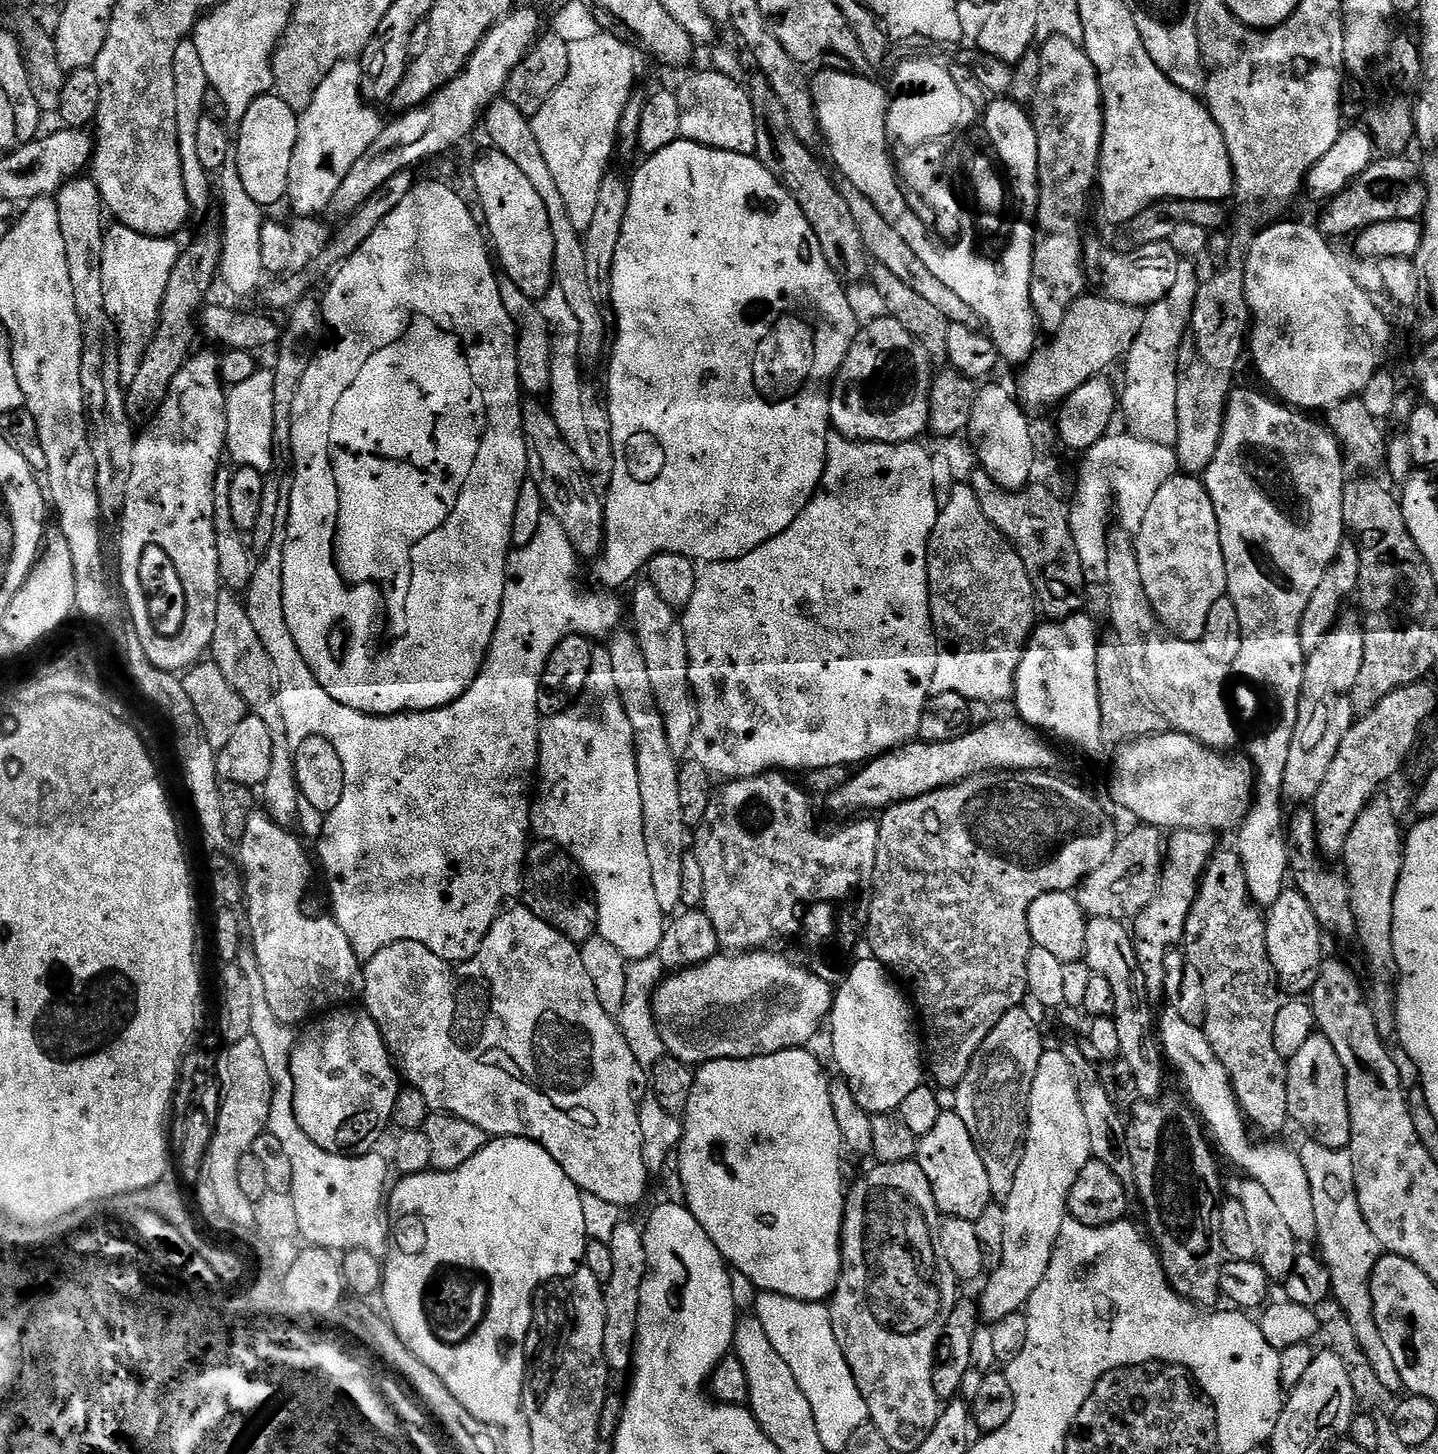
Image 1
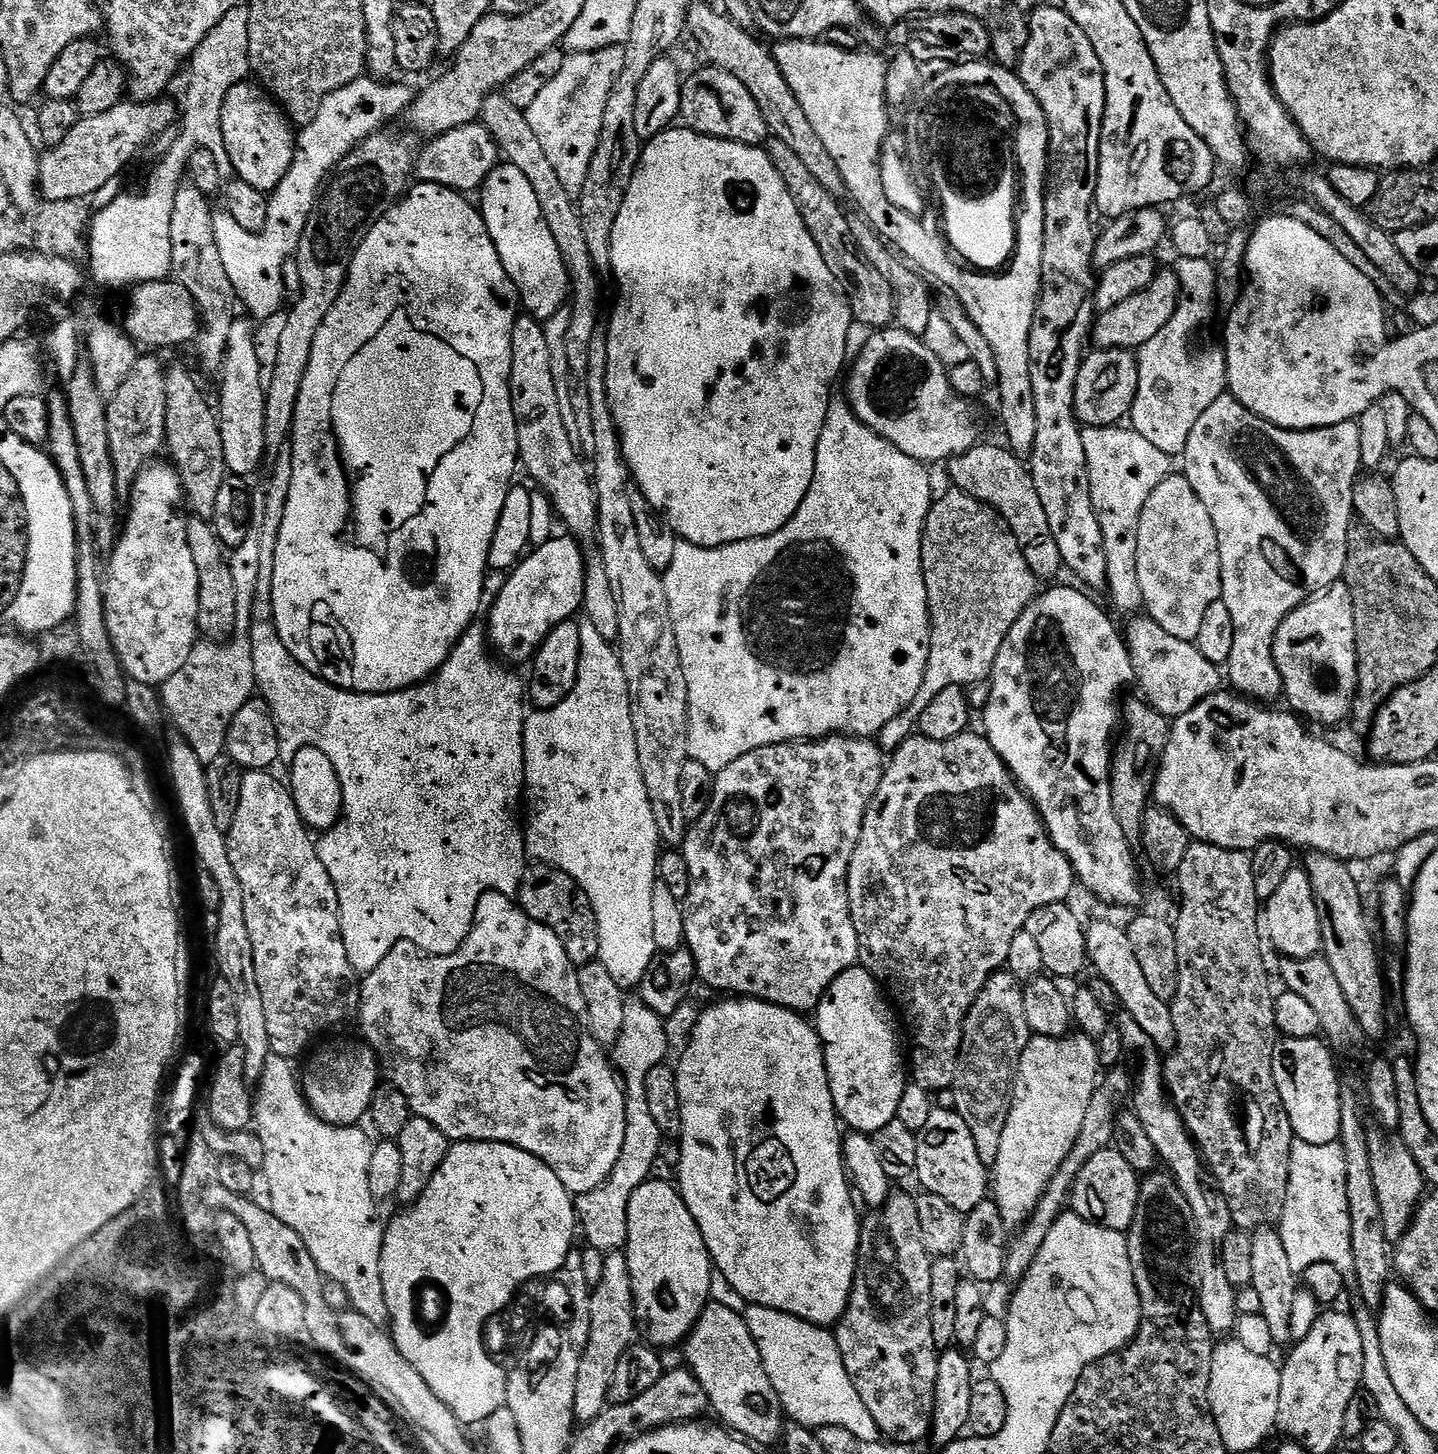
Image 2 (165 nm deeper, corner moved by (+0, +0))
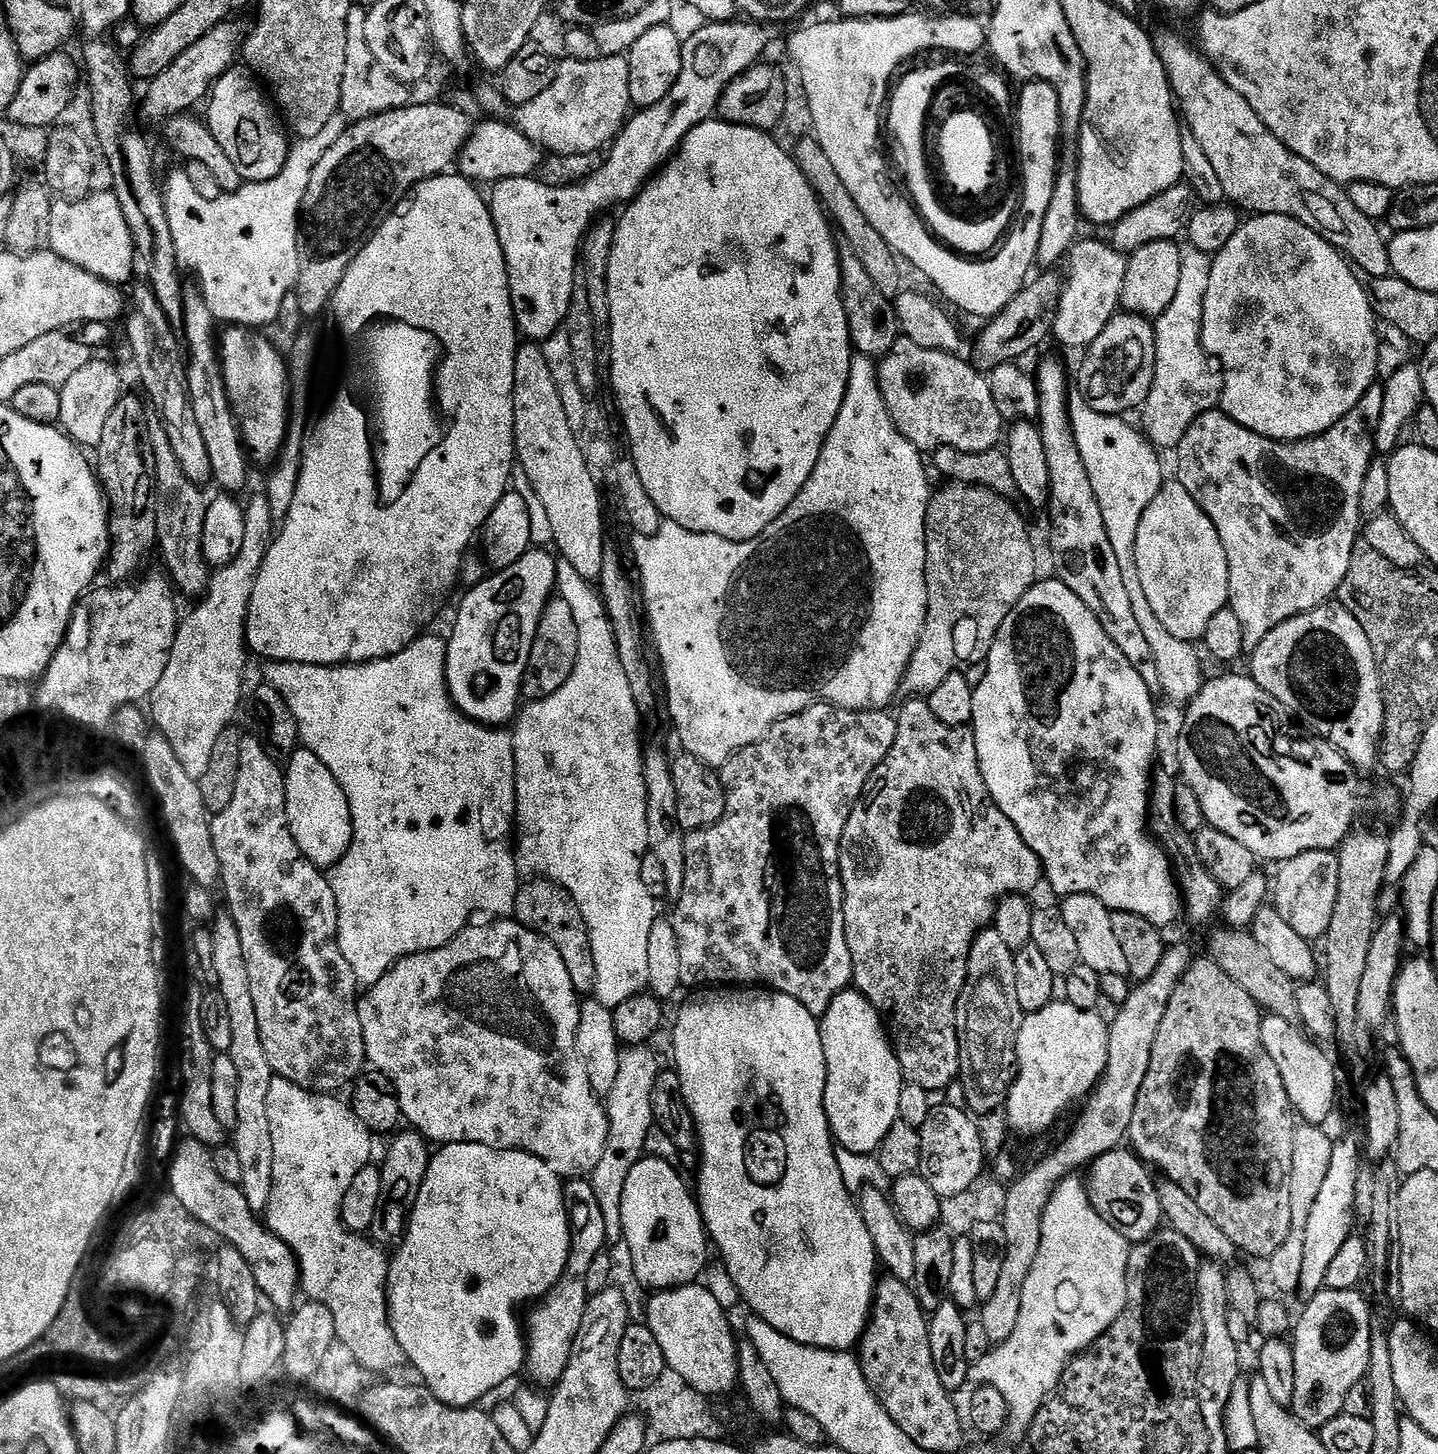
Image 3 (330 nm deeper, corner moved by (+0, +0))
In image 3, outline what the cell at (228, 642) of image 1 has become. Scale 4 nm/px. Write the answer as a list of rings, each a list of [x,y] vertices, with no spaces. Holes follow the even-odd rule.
[[[158,418],[149,419],[148,433],[152,439],[154,462],[156,463],[156,542],[158,556],[164,559],[167,575],[171,583],[181,593],[200,598],[208,591],[210,583],[210,565],[204,557],[204,523],[208,513],[208,504],[201,489],[190,478],[186,478],[178,466],[174,455],[174,446],[166,434],[164,424]]]

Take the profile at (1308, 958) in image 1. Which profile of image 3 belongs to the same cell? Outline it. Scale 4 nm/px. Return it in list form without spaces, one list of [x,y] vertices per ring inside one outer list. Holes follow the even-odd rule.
[[[1335,851],[1303,852],[1283,861],[1276,880],[1274,876],[1274,907],[1304,940],[1316,942],[1328,935],[1330,918],[1334,918],[1334,902],[1338,902],[1339,861]]]

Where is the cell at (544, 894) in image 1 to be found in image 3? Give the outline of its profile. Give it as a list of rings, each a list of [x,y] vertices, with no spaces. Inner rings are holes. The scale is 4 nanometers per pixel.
[[[539,878],[521,883],[514,919],[531,932],[536,932],[539,936],[545,936],[547,940],[554,942],[554,950],[562,954],[562,962],[566,962],[566,970],[570,970],[570,982],[574,982],[576,993],[595,993],[598,969],[594,967],[594,950],[588,927],[582,918],[582,910],[578,910],[574,898],[562,885]]]

